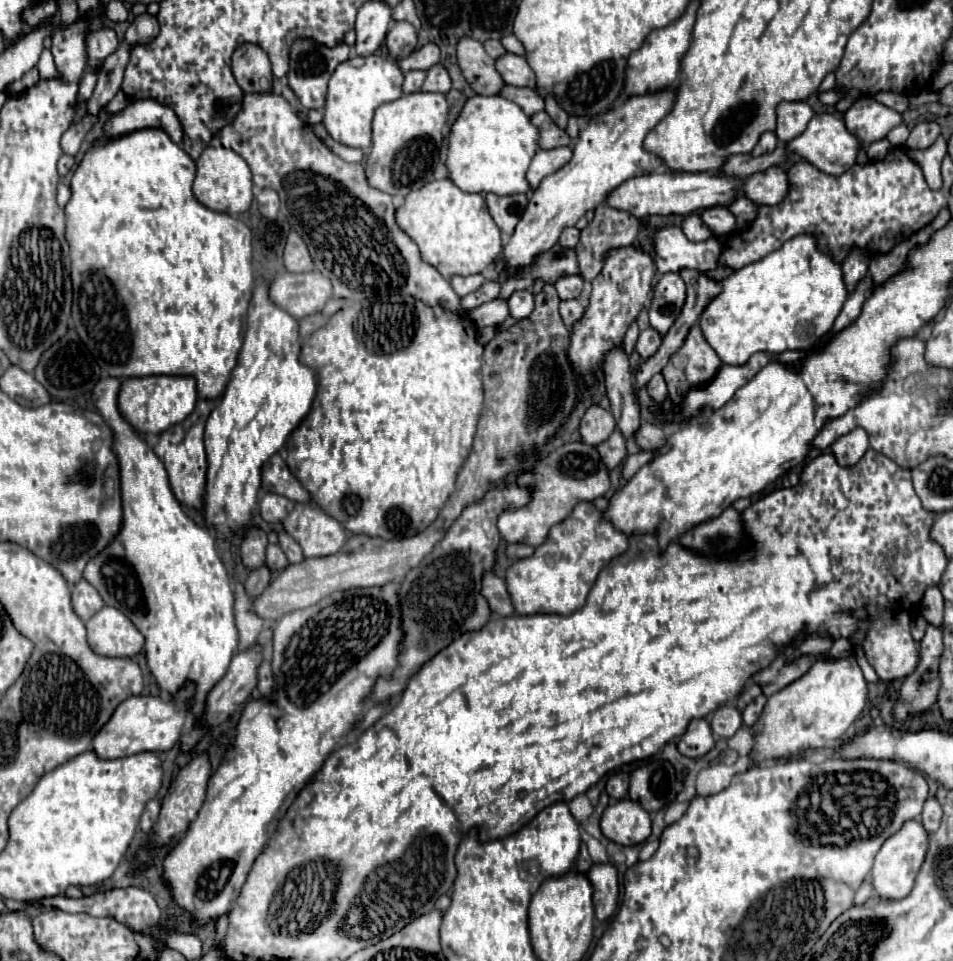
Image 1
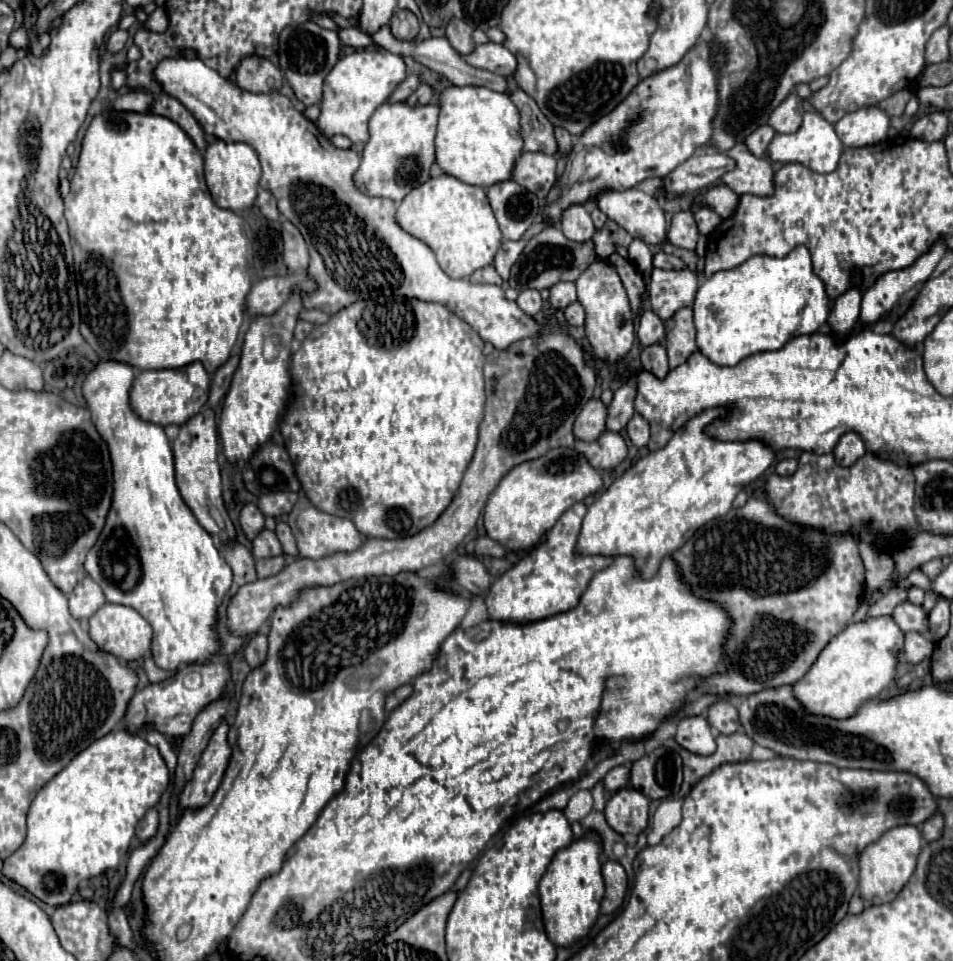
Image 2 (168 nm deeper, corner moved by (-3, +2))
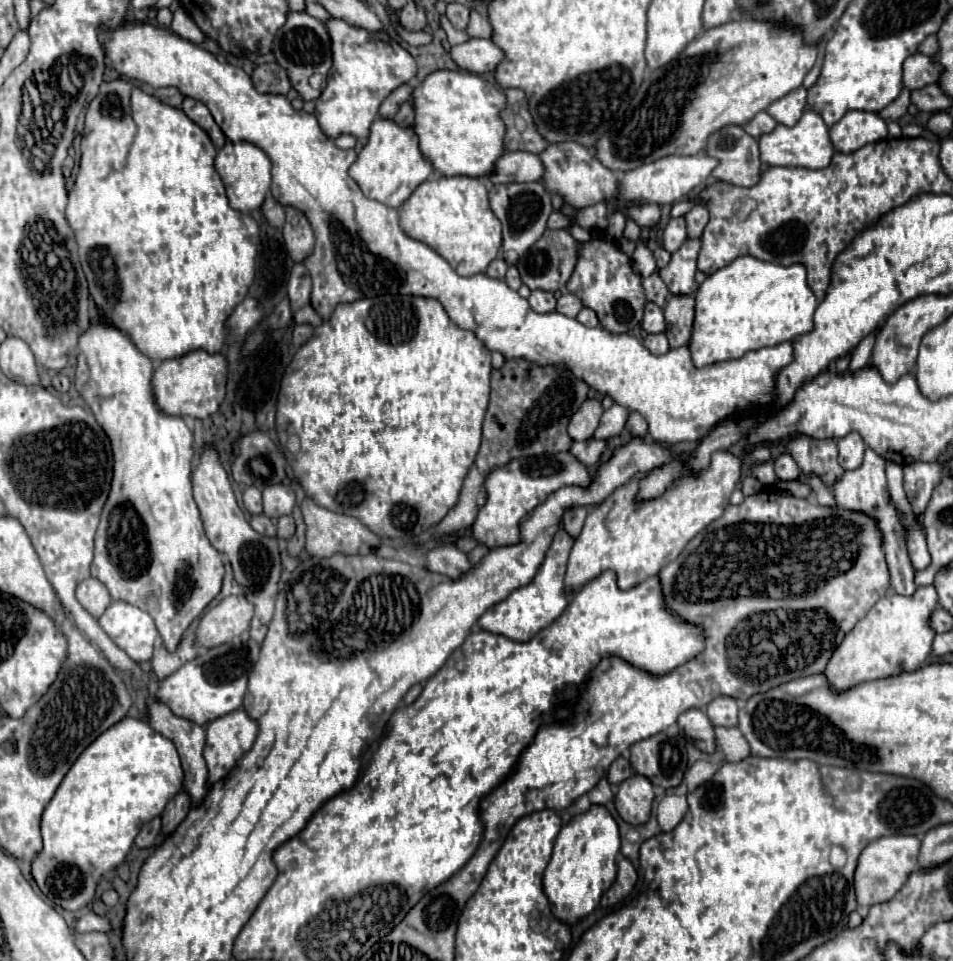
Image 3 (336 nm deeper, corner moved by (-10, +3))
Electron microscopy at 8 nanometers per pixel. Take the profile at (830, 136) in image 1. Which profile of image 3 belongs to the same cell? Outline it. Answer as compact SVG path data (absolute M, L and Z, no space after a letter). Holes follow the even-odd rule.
M807 109L803 117L799 119L797 125L785 127L777 125L773 133L767 133L759 139L759 149L761 149L761 161L767 165L783 165L783 167L807 167L807 169L825 169L833 155L833 143L829 139L829 129L821 115L815 111Z

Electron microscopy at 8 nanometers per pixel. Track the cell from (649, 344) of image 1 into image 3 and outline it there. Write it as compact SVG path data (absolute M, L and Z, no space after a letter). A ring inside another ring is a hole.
M647 303L645 305L645 315L643 315L643 329L647 333L663 333L665 331L665 317L663 317L663 309L657 307L655 303Z

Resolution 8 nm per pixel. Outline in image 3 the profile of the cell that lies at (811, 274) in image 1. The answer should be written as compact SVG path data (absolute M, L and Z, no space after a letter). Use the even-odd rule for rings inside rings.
M737 257L727 267L711 273L697 289L695 297L695 323L691 335L691 355L695 365L705 367L717 361L739 359L747 351L773 347L783 341L801 337L813 331L813 313L819 307L819 301L805 279L805 265L779 265L771 261L761 261L757 257Z

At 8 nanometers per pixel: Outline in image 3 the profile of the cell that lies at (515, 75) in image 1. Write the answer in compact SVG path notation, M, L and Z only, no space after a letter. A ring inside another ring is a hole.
M469 39L467 43L451 47L451 57L461 69L481 75L495 71L505 53L491 39Z

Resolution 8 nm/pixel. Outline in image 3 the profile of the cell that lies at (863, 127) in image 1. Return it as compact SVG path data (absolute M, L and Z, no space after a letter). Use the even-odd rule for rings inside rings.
M851 111L831 127L831 141L837 151L851 153L867 143L883 141L887 123L873 111Z

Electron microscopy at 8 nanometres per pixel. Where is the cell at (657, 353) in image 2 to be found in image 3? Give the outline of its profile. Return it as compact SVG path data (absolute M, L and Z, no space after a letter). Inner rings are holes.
M657 333L657 335L647 335L643 345L653 353L653 355L665 355L669 351L669 343L665 333Z

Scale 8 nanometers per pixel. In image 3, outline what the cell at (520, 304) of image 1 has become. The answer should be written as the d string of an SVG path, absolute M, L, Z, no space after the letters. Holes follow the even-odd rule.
M535 289L535 291L531 291L529 305L531 305L537 313L549 313L549 311L555 309L555 295L549 293L549 291Z

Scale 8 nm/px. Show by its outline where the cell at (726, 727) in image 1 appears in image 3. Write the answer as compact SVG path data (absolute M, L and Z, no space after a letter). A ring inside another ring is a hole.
M717 697L715 701L709 703L707 717L711 719L713 725L735 727L737 725L737 711L739 711L739 705L733 697Z

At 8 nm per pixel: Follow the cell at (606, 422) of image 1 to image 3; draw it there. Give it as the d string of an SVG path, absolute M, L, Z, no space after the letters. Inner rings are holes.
M587 399L581 407L579 413L575 413L575 417L571 417L571 425L569 425L569 435L573 441L587 441L593 437L601 415L603 415L603 407L601 401L597 399Z

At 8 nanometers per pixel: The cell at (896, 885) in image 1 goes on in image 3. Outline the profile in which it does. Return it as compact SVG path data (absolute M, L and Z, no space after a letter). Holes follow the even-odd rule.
M891 835L891 837L879 837L873 843L869 843L857 863L855 871L855 893L857 903L867 909L875 903L885 903L895 897L895 893L905 885L907 877L919 863L919 847L921 841L915 835Z

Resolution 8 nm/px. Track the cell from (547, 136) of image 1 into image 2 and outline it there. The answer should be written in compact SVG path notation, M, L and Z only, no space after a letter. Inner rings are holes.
M520 88L510 94L510 100L520 112L520 130L524 134L524 152L554 154L558 144L552 134L552 124L540 112L536 102Z

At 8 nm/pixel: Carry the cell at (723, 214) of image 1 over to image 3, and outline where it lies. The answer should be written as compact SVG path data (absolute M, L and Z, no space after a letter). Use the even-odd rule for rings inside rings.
M697 205L685 215L685 219L687 219L689 237L701 237L705 225L709 223L709 211L703 205Z

